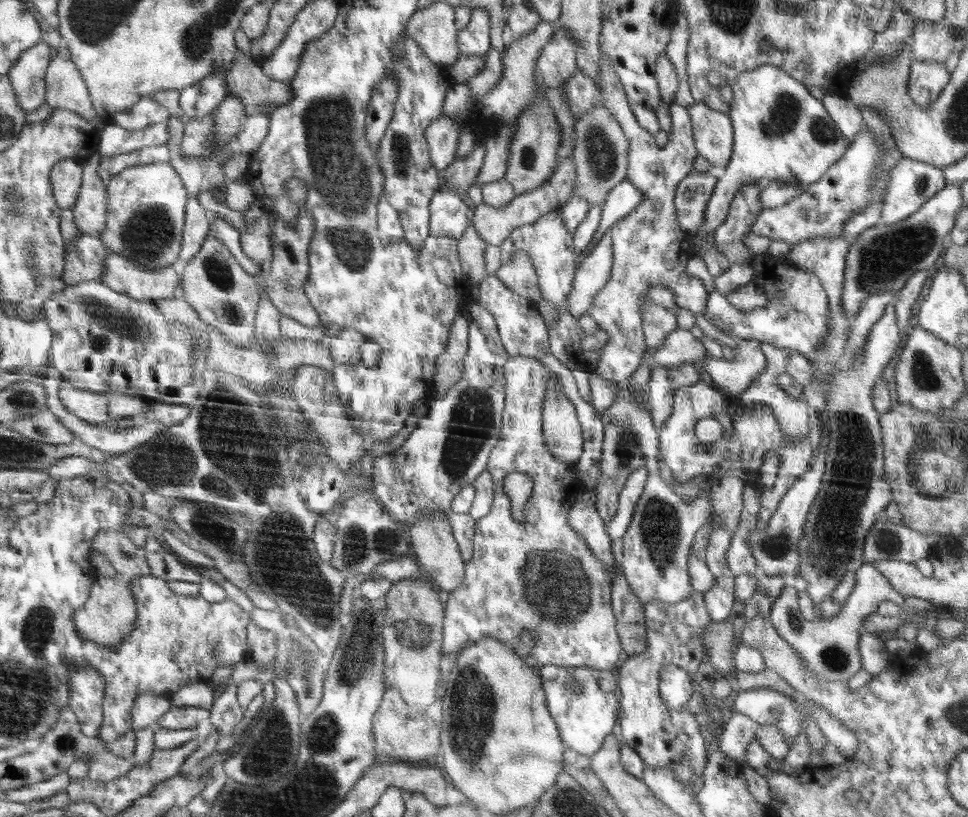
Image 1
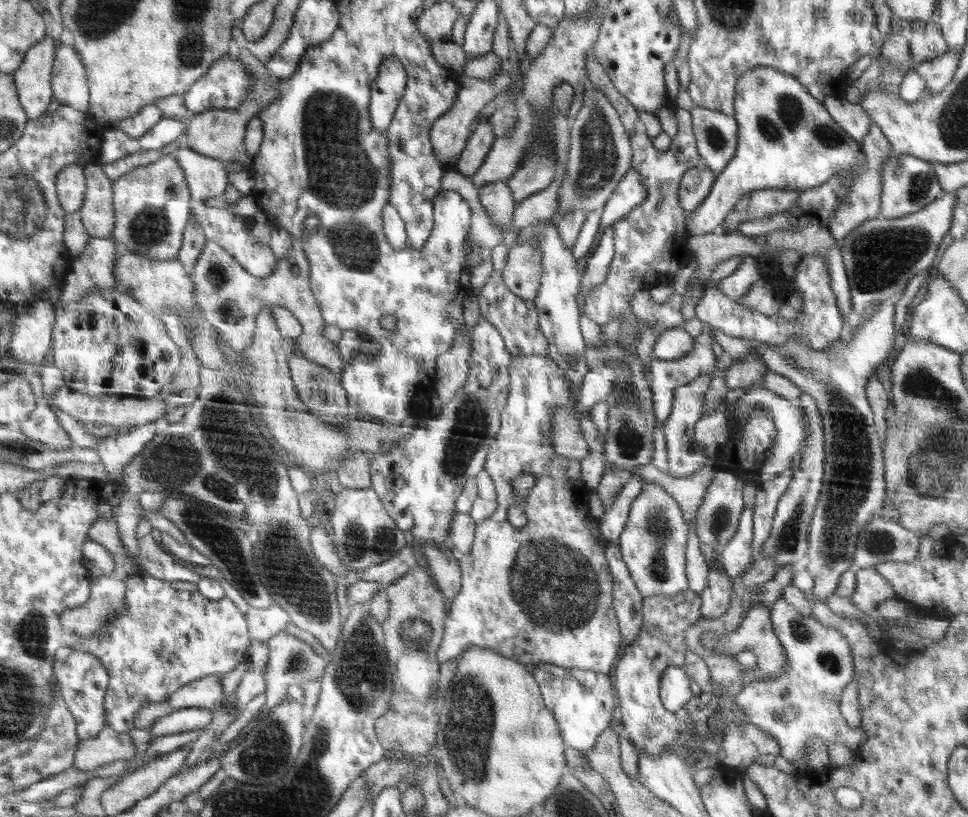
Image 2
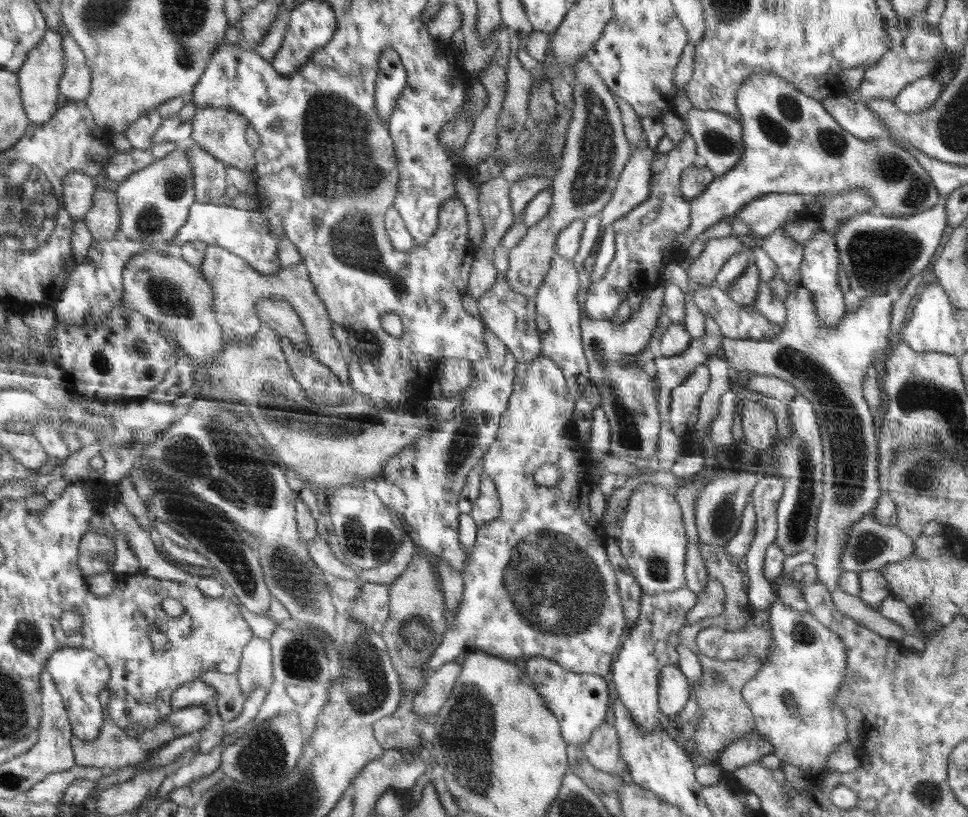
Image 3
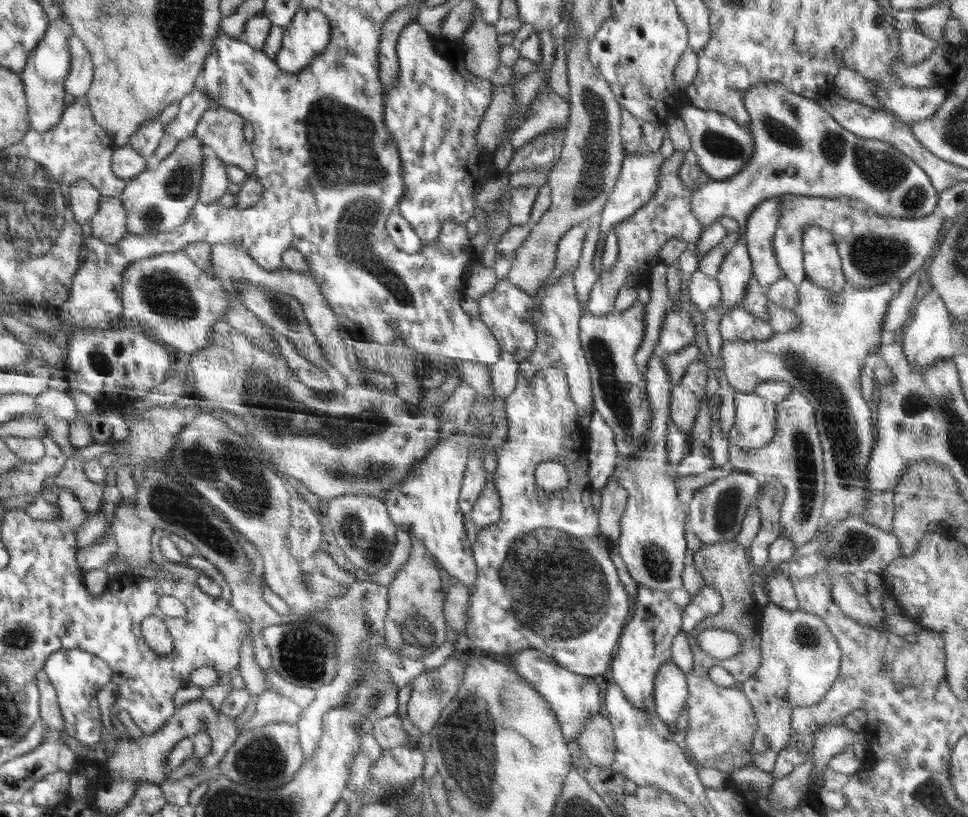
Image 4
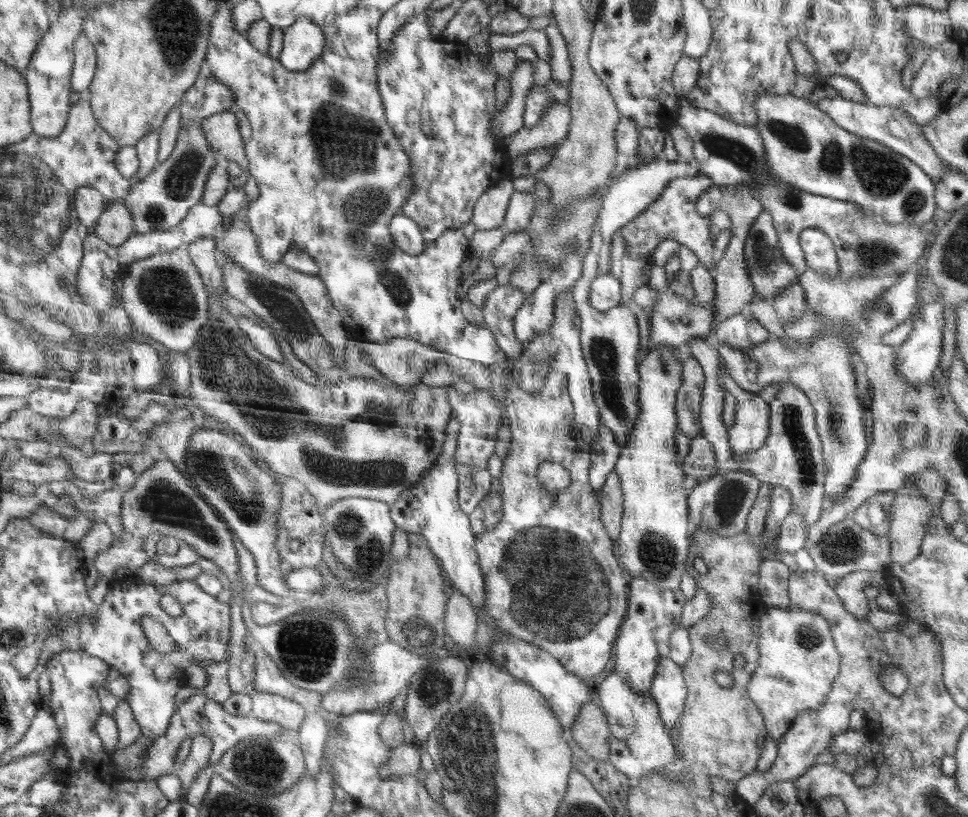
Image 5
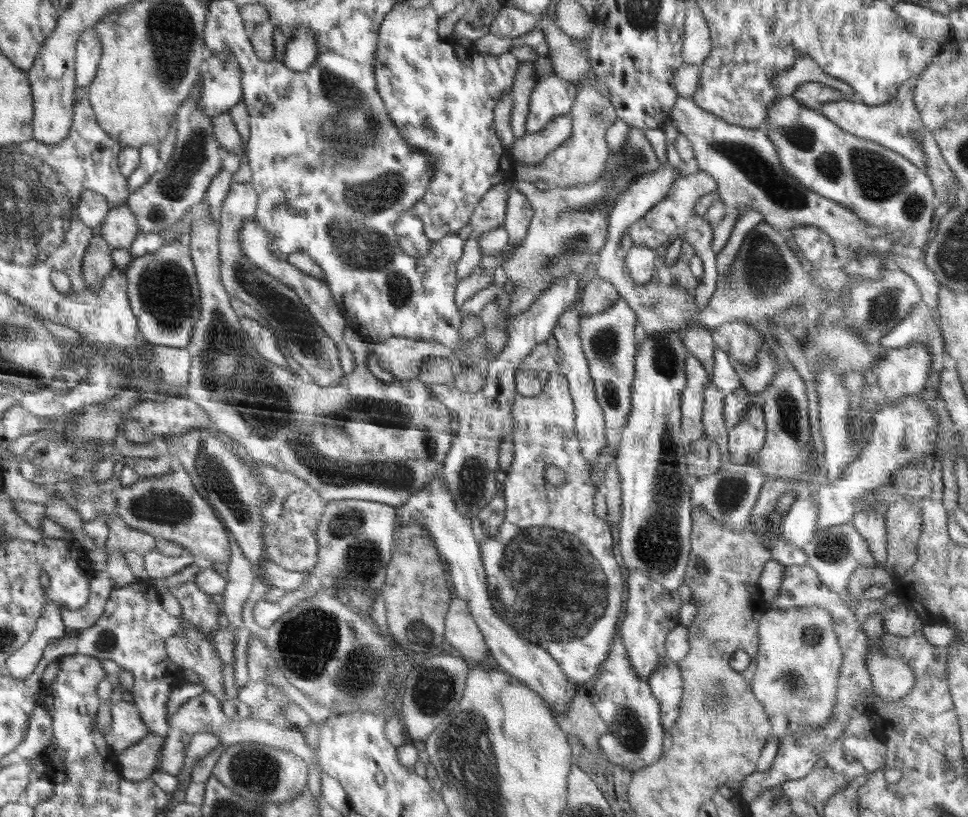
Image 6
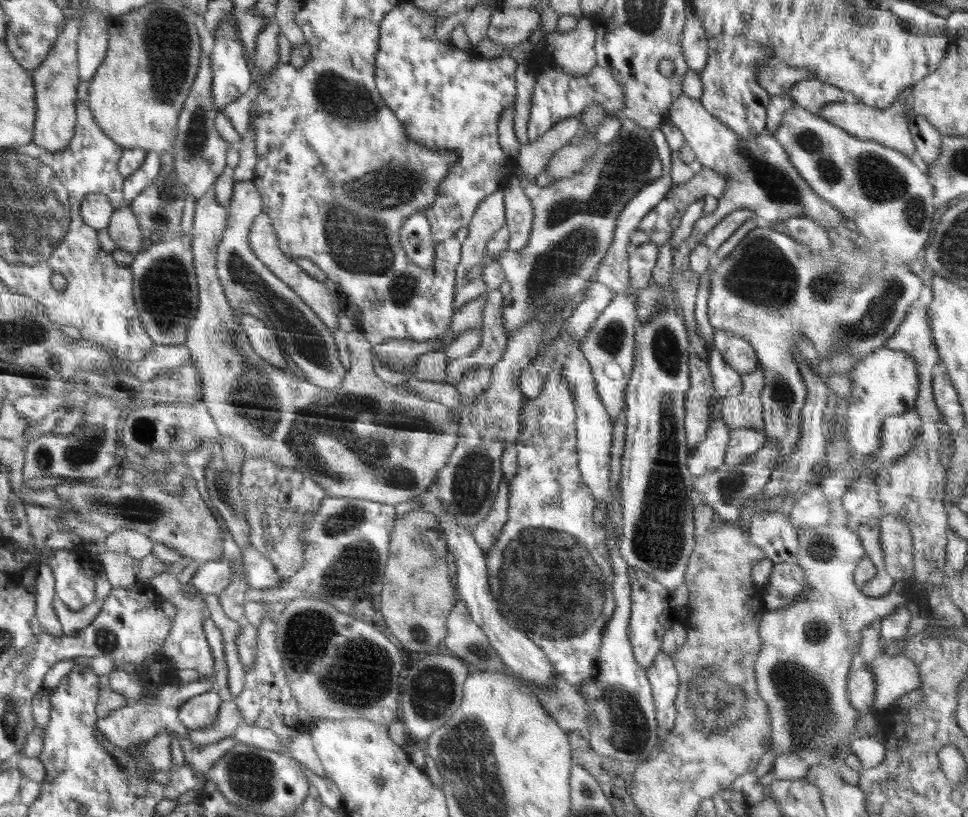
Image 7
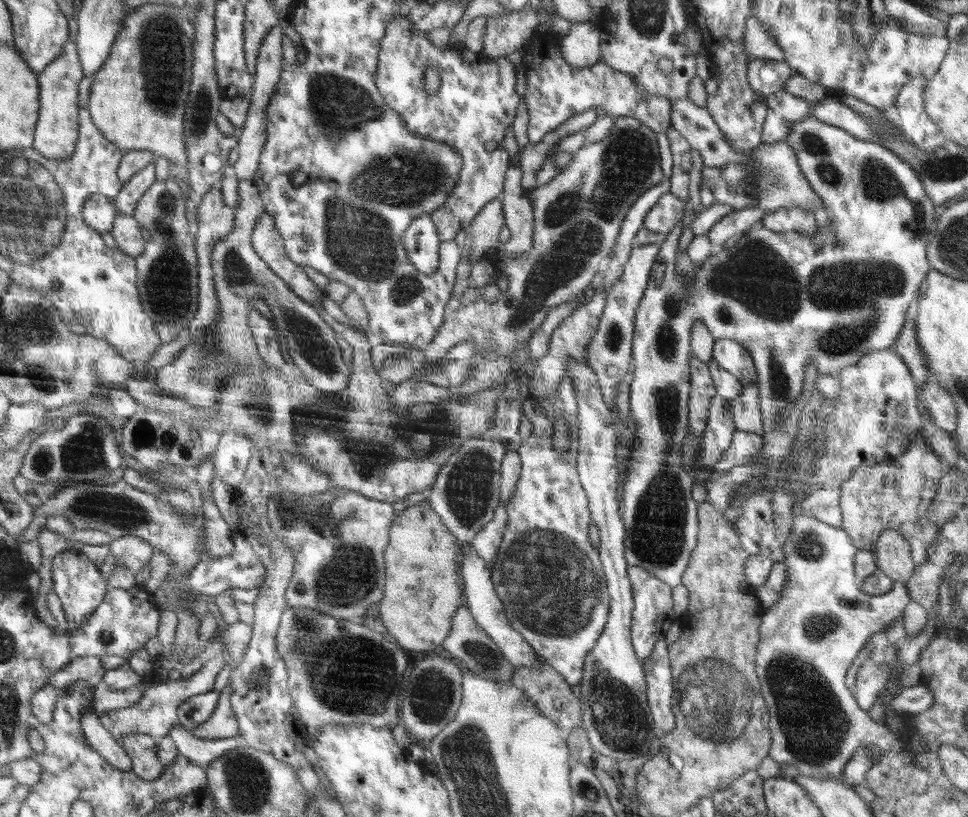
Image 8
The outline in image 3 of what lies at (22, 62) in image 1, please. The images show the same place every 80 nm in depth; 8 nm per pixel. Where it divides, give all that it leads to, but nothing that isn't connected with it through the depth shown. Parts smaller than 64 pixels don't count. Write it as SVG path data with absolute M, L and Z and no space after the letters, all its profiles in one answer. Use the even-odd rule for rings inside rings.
M50 30L46 36L38 43L36 48L29 52L28 58L21 70L17 72L20 78L21 100L23 101L25 112L29 120L34 124L43 125L58 112L58 81L64 72L65 60L62 41L64 31Z

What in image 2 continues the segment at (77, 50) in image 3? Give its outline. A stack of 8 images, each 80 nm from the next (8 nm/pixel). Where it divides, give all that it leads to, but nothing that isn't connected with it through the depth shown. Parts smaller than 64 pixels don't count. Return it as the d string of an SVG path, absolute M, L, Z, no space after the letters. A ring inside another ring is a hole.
M71 42L58 47L58 64L54 67L55 105L68 105L76 110L89 110L89 81L85 65Z

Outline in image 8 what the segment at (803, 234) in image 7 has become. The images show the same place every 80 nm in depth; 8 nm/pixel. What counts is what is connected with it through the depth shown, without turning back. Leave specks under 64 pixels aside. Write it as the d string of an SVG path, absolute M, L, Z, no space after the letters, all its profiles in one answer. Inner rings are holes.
M779 208L774 212L766 212L762 220L764 227L780 232L801 232L813 234L820 227L815 221L815 216L803 208Z

